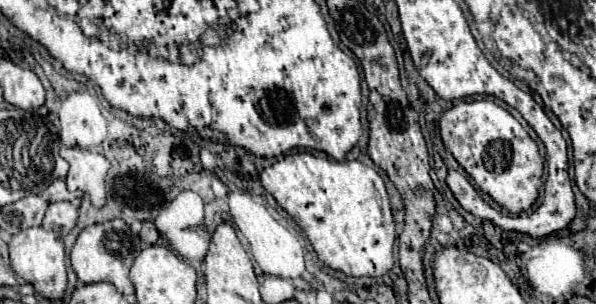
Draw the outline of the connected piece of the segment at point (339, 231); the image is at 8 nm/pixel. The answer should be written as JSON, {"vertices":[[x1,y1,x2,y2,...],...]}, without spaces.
{"vertices":[[293,153,269,165,261,173,261,185,305,231,323,265,343,271,351,277,381,277,393,267,395,221,385,183,373,167,367,167,359,161,335,161,329,157,315,157,311,153]]}

